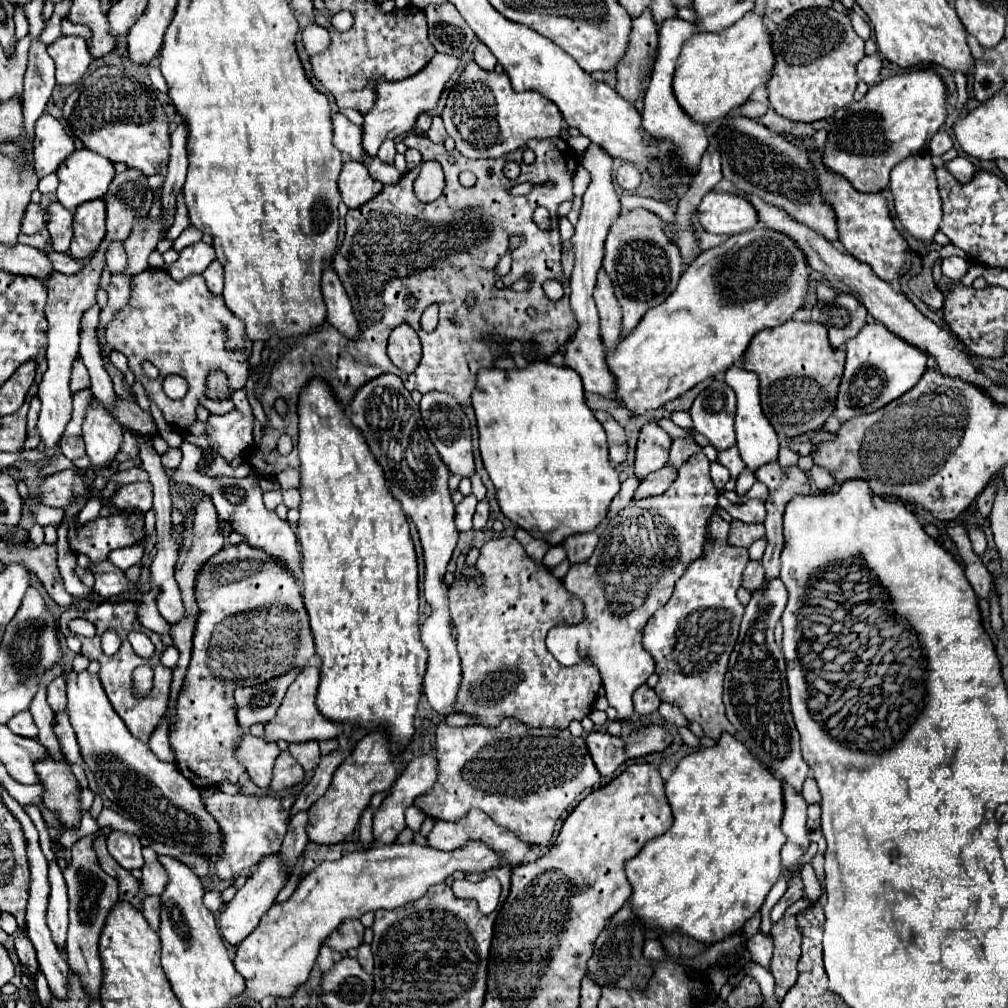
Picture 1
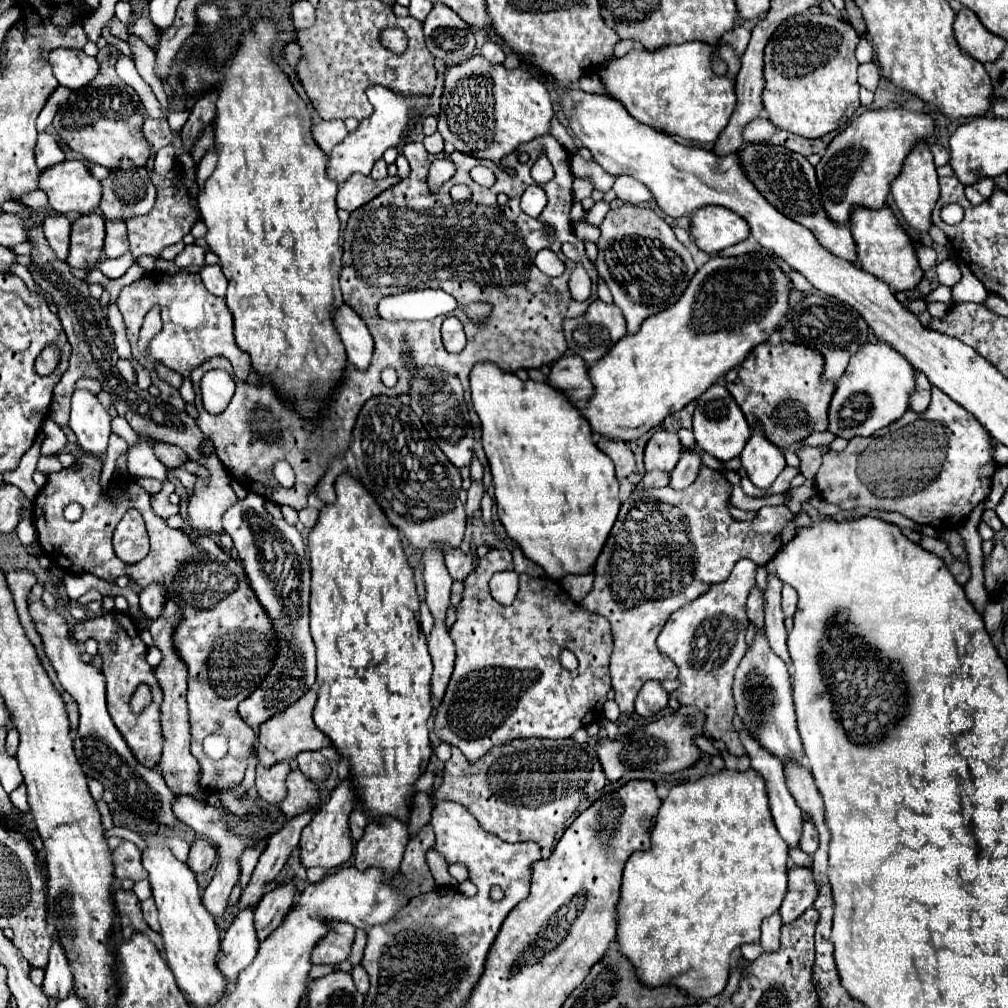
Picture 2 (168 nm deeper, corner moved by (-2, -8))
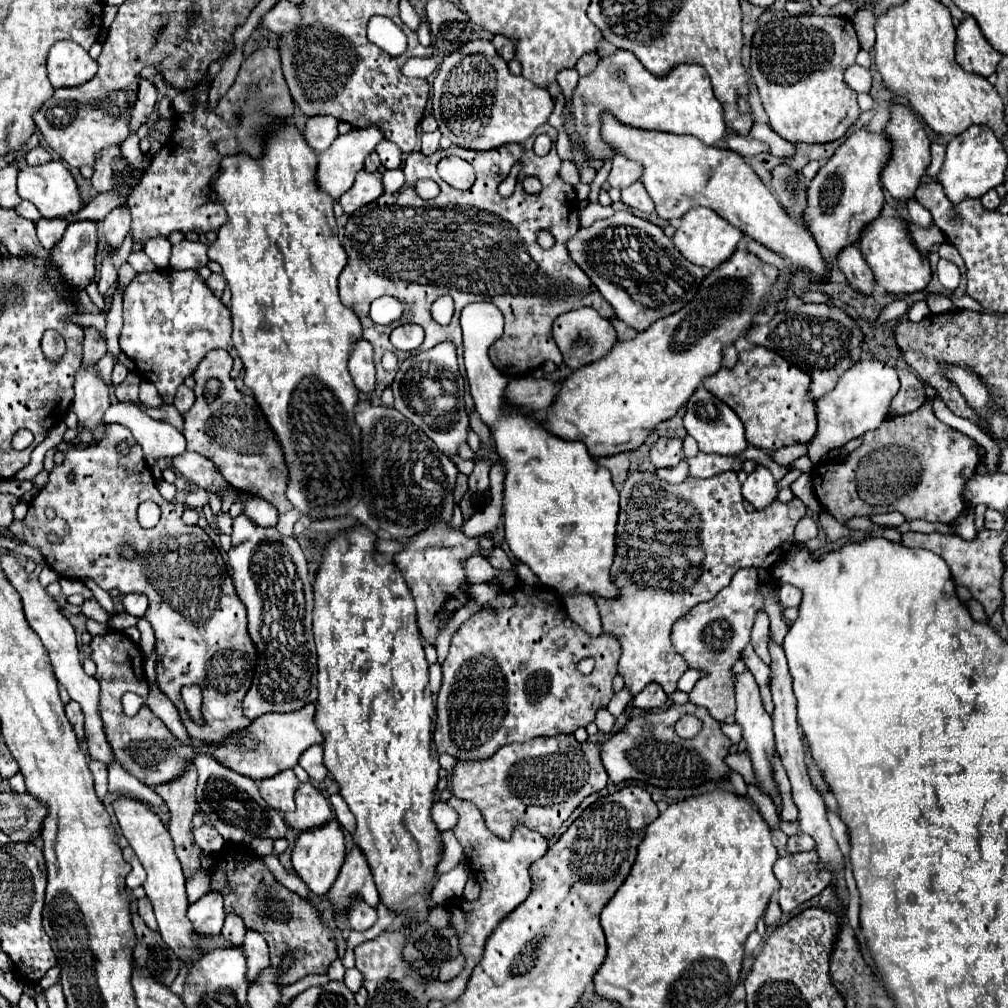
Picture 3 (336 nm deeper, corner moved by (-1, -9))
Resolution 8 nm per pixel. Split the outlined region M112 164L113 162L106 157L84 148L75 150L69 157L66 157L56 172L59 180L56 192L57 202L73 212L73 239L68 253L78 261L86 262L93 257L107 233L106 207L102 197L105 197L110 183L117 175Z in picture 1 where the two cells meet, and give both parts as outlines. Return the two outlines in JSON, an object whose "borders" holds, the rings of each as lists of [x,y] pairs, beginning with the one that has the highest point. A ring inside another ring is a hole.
{"borders":[[[[90,149],[75,150],[56,172],[59,180],[57,202],[75,212],[79,205],[105,197],[117,175],[112,164]]],[[[104,200],[87,201],[73,212],[73,239],[69,254],[78,261],[88,261],[96,254],[107,233]]]]}

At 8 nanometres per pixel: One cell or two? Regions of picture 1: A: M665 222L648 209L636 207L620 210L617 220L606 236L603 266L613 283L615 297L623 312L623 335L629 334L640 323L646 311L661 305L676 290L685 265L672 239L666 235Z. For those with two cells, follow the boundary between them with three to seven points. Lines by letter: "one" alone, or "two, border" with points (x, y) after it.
A: one

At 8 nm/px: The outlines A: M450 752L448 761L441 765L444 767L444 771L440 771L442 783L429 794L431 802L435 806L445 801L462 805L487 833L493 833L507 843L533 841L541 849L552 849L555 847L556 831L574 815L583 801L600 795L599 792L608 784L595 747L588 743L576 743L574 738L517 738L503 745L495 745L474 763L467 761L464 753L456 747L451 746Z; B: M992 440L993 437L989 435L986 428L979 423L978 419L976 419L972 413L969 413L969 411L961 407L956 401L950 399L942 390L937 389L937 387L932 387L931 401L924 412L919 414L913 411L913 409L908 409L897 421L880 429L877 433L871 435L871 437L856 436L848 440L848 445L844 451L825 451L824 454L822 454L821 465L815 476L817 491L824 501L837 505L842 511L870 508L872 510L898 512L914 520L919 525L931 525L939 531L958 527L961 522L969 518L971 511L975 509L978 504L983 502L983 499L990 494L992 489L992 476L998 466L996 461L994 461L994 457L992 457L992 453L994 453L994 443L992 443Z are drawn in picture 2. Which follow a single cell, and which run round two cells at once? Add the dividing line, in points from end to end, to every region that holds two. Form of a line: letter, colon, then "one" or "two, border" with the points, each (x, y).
A: one
B: one

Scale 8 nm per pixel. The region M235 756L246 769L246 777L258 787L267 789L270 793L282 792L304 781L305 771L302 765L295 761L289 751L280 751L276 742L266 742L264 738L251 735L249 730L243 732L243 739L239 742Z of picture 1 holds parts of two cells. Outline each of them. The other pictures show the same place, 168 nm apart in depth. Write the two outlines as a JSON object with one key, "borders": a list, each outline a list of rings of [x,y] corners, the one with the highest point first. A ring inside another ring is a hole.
{"borders":[[[[245,730],[235,756],[245,767],[246,777],[258,787],[269,790],[273,767],[280,752],[276,742],[266,742],[264,738],[255,737]]],[[[289,751],[280,752],[273,767],[270,793],[282,792],[304,781],[305,771],[302,765],[295,761]]]]}

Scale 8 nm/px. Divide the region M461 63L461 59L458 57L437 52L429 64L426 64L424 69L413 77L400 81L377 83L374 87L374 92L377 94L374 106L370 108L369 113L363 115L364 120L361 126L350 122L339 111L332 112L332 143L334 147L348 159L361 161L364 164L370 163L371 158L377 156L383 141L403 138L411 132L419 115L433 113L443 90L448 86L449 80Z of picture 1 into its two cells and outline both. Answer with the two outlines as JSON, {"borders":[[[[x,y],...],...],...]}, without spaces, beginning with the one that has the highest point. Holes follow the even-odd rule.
{"borders":[[[[437,52],[429,64],[426,64],[424,69],[413,77],[377,83],[374,87],[374,92],[377,94],[374,106],[370,108],[369,113],[363,115],[364,120],[361,125],[362,148],[365,149],[365,157],[376,157],[383,141],[398,140],[411,132],[419,115],[432,114],[443,90],[448,86],[449,80],[461,63],[458,57]]],[[[339,111],[332,112],[331,118],[334,147],[348,159],[370,163],[371,158],[365,157],[365,149],[362,148],[362,126],[350,122]]]]}

